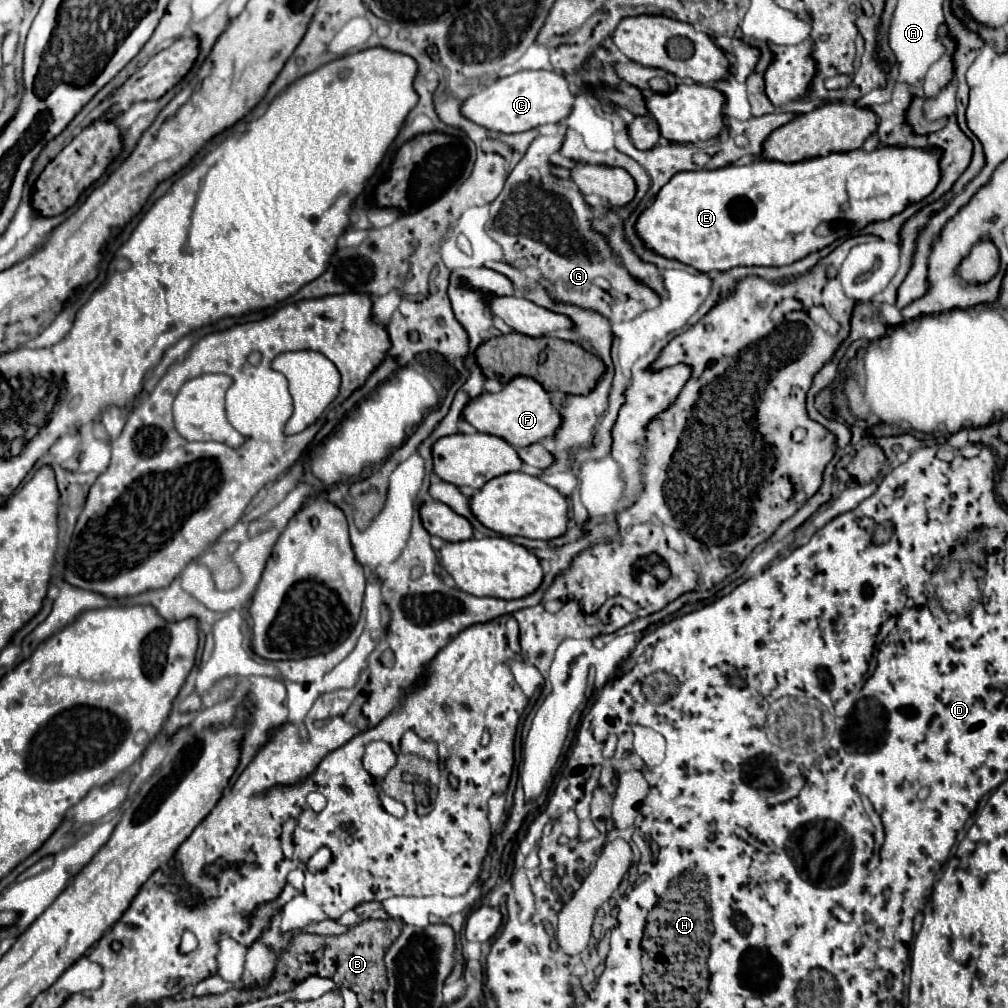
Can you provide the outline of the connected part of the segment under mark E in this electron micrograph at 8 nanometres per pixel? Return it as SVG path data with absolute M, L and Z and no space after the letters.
M875 148L871 154L863 152L863 150L853 150L847 154L829 154L829 156L819 156L819 158L811 158L805 162L797 162L797 164L783 164L783 162L767 162L767 160L757 160L753 164L745 164L745 166L725 166L725 168L717 168L717 170L697 170L697 172L679 172L675 174L655 196L655 202L649 204L637 218L635 222L635 232L637 236L643 240L647 250L653 250L665 258L671 260L679 260L687 266L693 266L699 272L725 272L731 270L735 266L785 266L791 264L815 250L825 248L827 244L851 236L861 234L861 228L869 222L875 220L887 220L889 216L901 212L901 208L905 208L911 202L919 202L925 196L929 196L933 192L933 188L937 186L939 180L939 168L937 168L937 156L941 156L941 152L933 150L933 152L925 152L925 150L917 150L917 148Z

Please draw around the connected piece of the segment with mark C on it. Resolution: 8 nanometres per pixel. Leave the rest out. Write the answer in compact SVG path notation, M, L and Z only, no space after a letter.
M525 70L499 78L489 86L471 94L461 104L461 114L489 132L511 134L511 132L531 130L539 124L559 122L571 112L571 104L573 104L573 94L569 92L569 84L561 74L549 70L535 70L535 72Z

